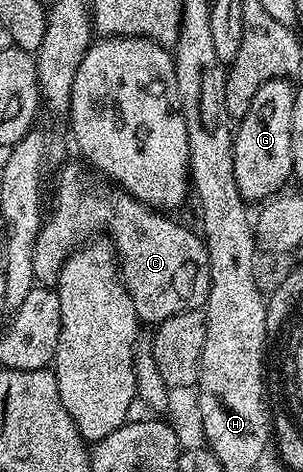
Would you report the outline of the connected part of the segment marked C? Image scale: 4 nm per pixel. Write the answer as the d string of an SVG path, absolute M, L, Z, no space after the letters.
M85 163L66 164L58 172L58 181L54 184L54 209L45 217L38 229L38 237L32 250L32 270L35 281L42 286L54 286L58 282L58 271L71 251L83 242L89 241L99 228L105 234L118 261L118 271L122 277L122 285L128 290L128 298L132 298L132 306L136 306L136 314L143 325L157 326L168 318L181 312L192 312L201 309L208 298L210 289L210 263L205 247L194 248L194 236L182 224L161 216L161 211L153 210L151 205L142 204L129 196L125 188L103 178L93 167Z

